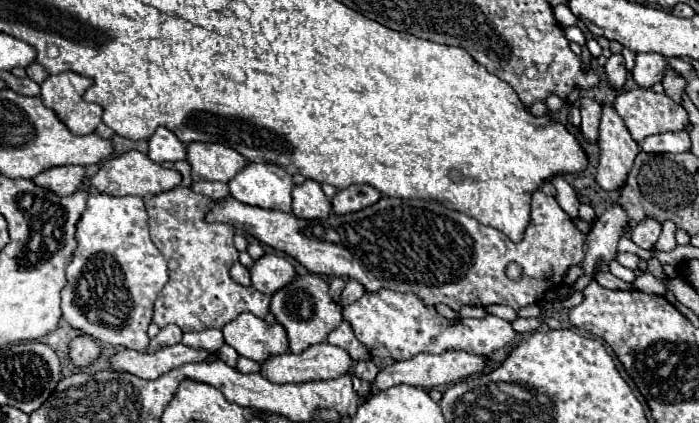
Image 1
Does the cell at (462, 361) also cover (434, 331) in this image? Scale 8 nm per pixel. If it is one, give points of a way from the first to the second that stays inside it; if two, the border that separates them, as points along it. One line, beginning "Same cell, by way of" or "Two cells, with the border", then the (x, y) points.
Two cells, with the border (407, 360), (414, 358), (414, 356), (422, 352), (441, 354), (446, 350), (459, 349), (474, 352), (474, 354), (483, 354), (488, 357)

